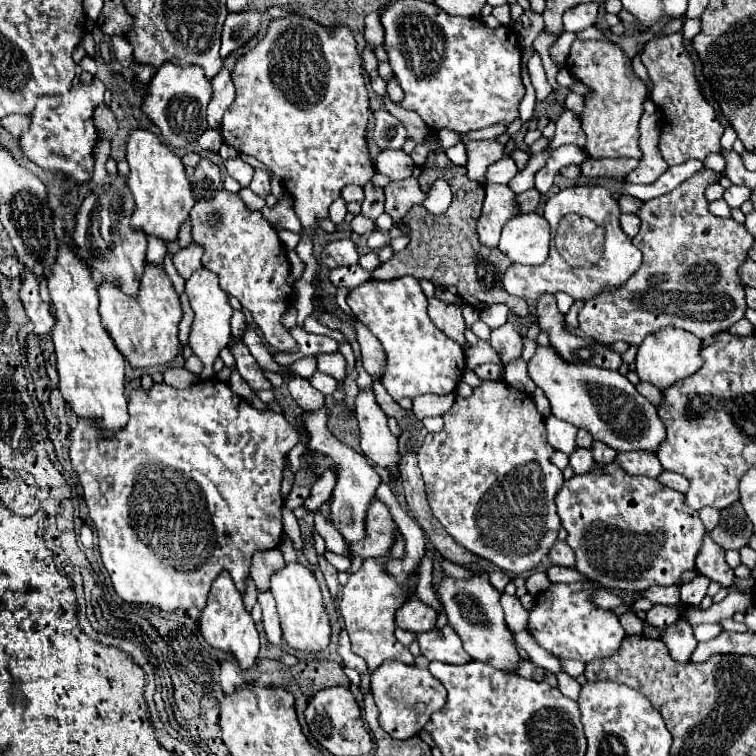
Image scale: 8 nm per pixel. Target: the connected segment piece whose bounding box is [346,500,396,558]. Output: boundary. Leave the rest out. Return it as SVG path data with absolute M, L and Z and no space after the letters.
M374 500L368 506L364 524L366 524L366 538L346 546L348 554L360 556L360 558L388 554L388 548L392 546L392 534L394 534L396 524L394 524L392 516L388 514L388 508L380 500Z

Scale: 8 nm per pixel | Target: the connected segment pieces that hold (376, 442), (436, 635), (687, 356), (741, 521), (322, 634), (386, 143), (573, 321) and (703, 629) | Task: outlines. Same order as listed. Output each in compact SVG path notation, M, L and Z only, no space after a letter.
M372 388L360 390L356 396L356 418L360 426L360 448L368 460L380 468L396 472L400 466L398 440L386 426L386 414L376 404Z
M448 624L440 630L422 632L422 634L418 634L416 640L420 644L422 654L428 660L438 660L438 662L444 662L444 664L464 664L464 662L472 660L464 652L458 634Z
M662 328L654 334L648 334L644 338L644 342L638 348L638 356L636 356L636 370L640 380L648 380L652 382L656 388L666 388L674 382L678 382L680 378L688 378L690 374L698 372L704 364L704 358L700 356L702 350L702 340L696 338L694 334L680 330L680 328Z
M734 502L732 506L722 510L720 524L710 532L716 544L720 544L726 550L738 550L750 542L750 536L754 534L752 522L746 516L740 502Z
M286 562L284 568L272 574L270 590L276 598L284 640L296 650L304 650L304 652L324 650L330 642L330 622L328 622L328 614L322 604L322 592L314 574L300 562Z
M374 110L372 138L380 148L402 148L406 140L406 128L388 110Z
M574 301L571 309L565 315L565 322L567 327L570 327L570 328L578 327L579 323L578 323L577 317L578 317L579 310L583 306L584 306L583 301Z
M698 624L698 626L694 626L694 636L696 636L698 642L708 640L708 638L714 638L720 632L722 632L720 624Z

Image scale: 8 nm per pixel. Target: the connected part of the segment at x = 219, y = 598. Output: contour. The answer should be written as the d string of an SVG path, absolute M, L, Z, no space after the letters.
M222 572L214 582L212 582L212 590L208 594L208 606L204 606L202 614L200 614L200 632L206 638L206 642L214 648L220 648L224 652L230 652L242 670L248 670L256 656L258 656L258 630L254 626L254 620L250 616L250 612L246 610L244 602L242 602L242 594L238 592L238 588L234 586L234 580L230 578L228 572Z

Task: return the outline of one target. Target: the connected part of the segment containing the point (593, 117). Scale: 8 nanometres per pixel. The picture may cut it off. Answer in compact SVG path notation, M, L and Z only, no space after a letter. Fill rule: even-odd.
M576 40L570 48L566 68L586 86L590 86L592 94L586 96L586 108L580 116L582 130L586 134L586 152L590 158L642 158L642 152L638 148L638 120L642 116L642 102L648 96L648 86L644 80L640 80L634 74L632 62L626 56L626 52L608 40Z

